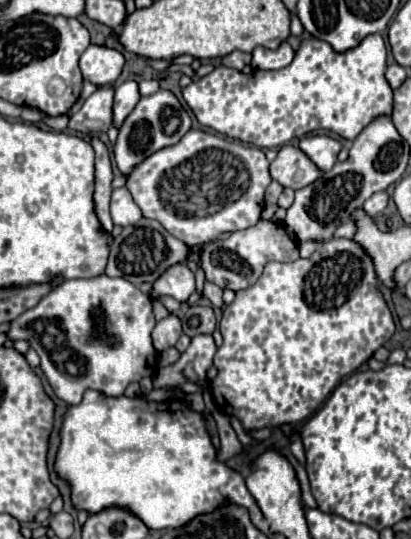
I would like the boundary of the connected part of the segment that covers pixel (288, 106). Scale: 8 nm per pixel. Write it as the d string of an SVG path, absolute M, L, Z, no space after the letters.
M380 33L368 35L344 53L336 53L322 39L306 37L294 61L284 69L242 73L218 65L200 81L190 83L182 95L200 125L262 149L282 147L316 129L328 129L352 141L374 117L392 111L392 87L384 77L386 55Z

